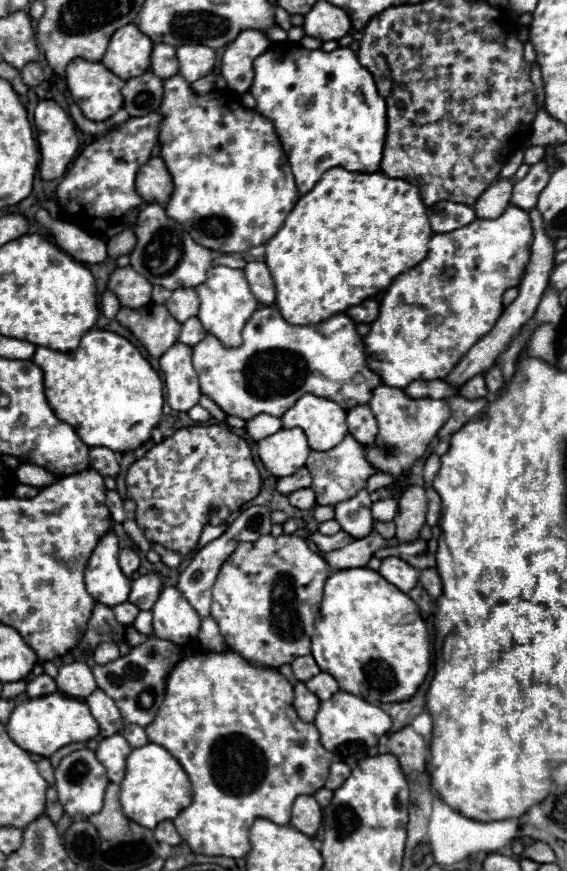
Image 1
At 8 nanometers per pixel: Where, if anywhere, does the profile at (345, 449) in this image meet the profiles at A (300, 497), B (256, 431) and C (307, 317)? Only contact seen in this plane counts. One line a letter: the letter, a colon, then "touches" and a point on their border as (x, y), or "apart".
A: touches (314, 493)
B: apart
C: apart

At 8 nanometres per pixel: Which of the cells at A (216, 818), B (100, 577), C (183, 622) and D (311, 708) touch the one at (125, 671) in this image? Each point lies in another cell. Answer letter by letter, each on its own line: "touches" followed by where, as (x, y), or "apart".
A: touches (165, 687)
B: apart
C: touches (168, 641)
D: apart

